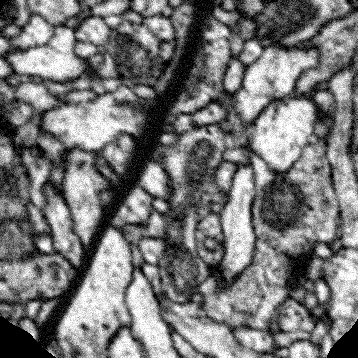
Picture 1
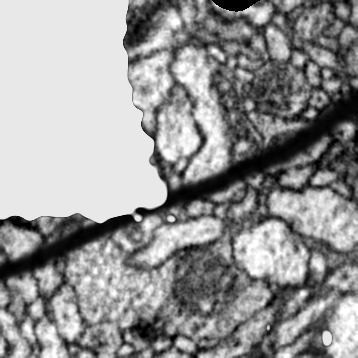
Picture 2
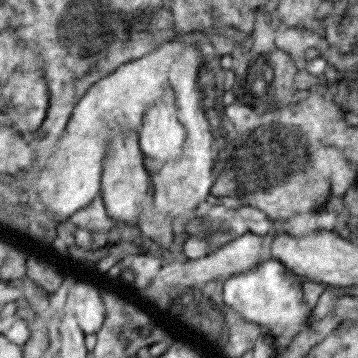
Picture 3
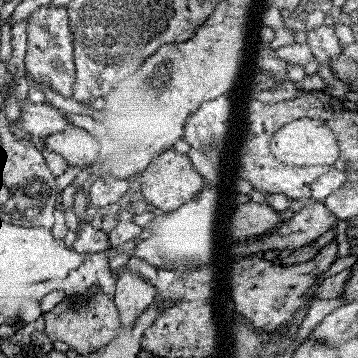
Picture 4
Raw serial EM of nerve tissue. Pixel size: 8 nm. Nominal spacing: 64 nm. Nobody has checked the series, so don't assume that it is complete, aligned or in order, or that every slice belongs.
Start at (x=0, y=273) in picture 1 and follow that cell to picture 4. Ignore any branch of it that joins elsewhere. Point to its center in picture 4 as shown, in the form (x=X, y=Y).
(x=50, y=61)

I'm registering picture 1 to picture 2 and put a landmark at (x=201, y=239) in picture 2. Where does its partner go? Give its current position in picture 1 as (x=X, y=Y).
(x=248, y=184)

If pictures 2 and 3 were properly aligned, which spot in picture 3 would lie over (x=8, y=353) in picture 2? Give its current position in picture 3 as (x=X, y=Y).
(x=27, y=343)

